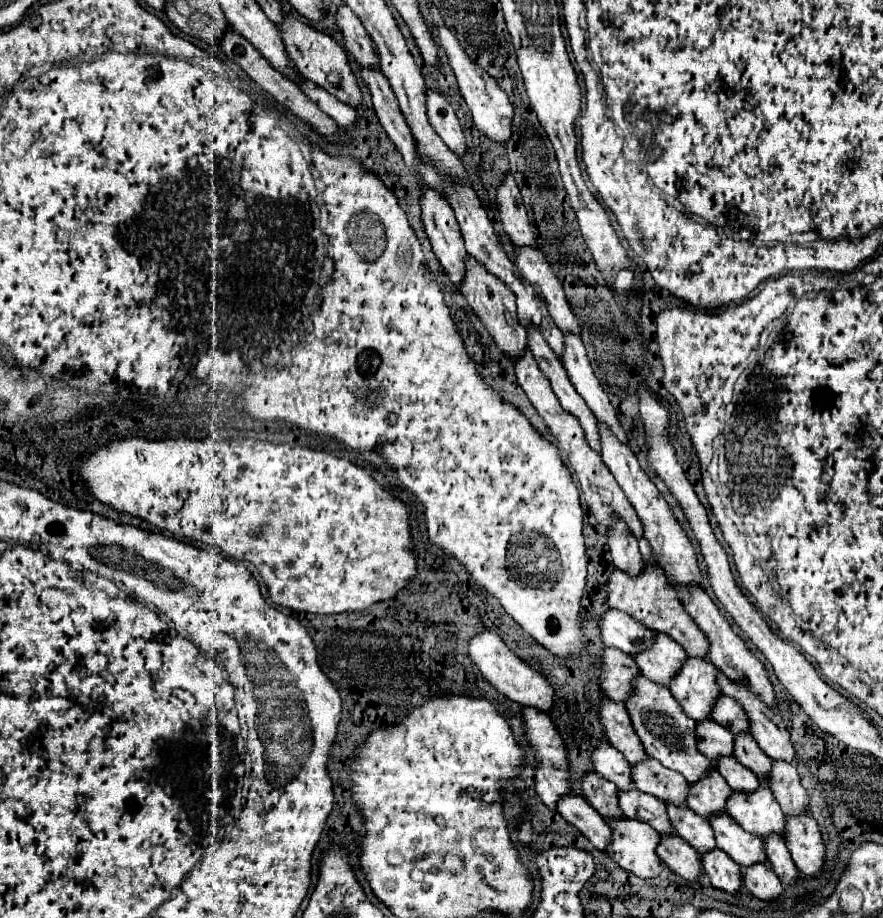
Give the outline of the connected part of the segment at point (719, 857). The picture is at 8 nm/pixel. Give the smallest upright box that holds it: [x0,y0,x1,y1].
[703,850,743,894]

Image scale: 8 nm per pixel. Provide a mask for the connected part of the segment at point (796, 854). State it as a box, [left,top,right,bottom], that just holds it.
[785,814,827,878]

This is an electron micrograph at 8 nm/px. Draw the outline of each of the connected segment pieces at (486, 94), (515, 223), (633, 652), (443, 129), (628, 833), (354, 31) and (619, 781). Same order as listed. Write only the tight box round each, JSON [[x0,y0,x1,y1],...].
[[429,4,513,144],[497,174,539,248],[601,610,655,656],[427,90,467,158],[607,820,663,878],[337,6,381,70],[593,744,633,792]]

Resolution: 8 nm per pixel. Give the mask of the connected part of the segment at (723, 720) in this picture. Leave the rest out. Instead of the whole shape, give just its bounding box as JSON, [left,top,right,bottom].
[713,696,751,734]

